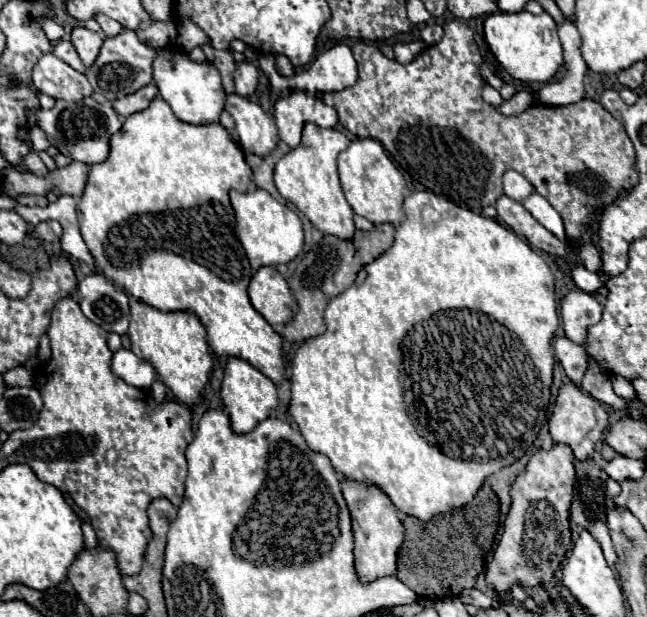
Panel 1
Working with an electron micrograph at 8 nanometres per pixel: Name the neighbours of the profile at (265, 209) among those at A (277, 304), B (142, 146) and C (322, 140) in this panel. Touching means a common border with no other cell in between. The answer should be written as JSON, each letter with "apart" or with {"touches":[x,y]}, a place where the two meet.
{"A":{"touches":[264,266]},"B":{"touches":[235,224]},"C":{"touches":[295,209]}}

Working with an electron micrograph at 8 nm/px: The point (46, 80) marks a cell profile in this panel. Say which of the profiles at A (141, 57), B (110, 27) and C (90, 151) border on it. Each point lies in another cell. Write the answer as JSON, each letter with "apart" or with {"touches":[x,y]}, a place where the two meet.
{"A":{"touches":[89,82]},"B":"apart","C":{"touches":[73,101]}}

